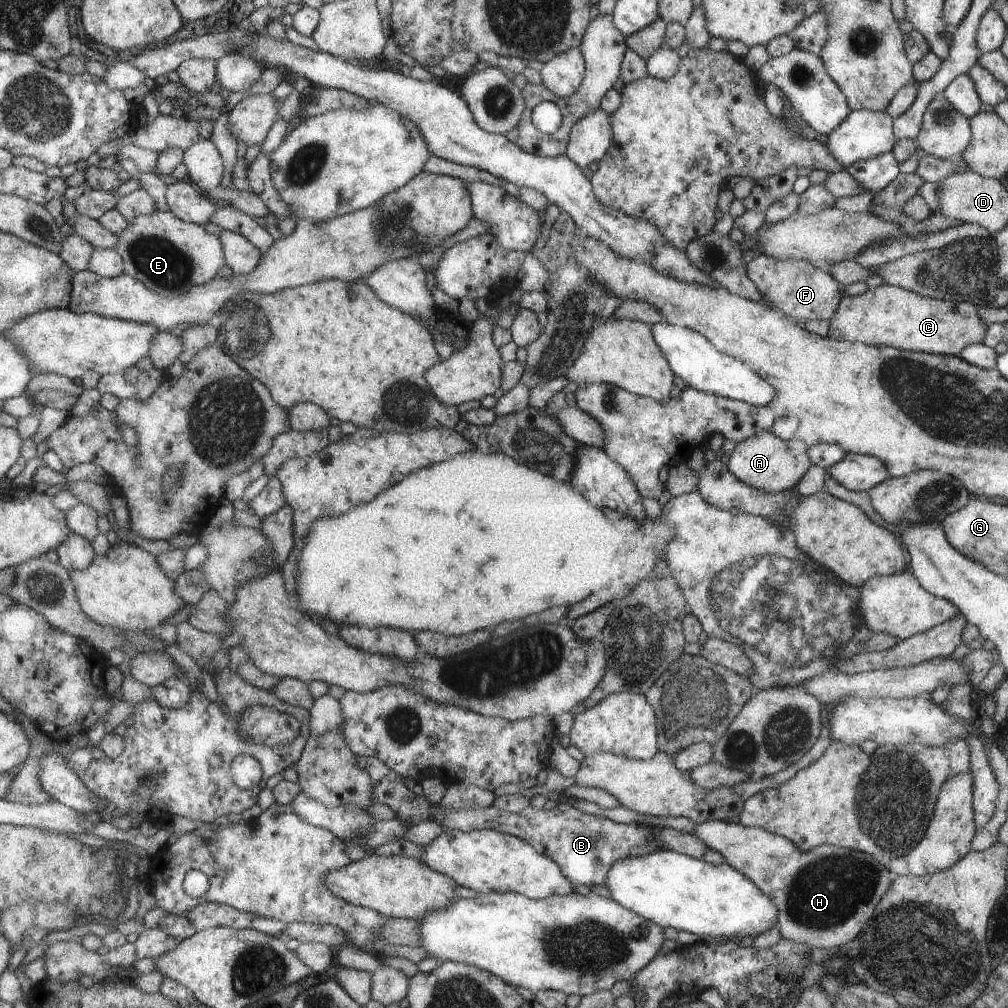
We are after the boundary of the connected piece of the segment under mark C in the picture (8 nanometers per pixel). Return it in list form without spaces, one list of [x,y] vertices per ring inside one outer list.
[[[884,283],[876,288],[869,288],[860,296],[850,296],[844,293],[838,310],[829,320],[830,338],[856,342],[865,345],[894,347],[903,351],[930,353],[933,355],[961,356],[962,350],[974,343],[982,343],[987,324],[982,322],[978,314],[978,306],[972,301],[951,301],[933,299],[918,293],[900,288],[896,285]]]

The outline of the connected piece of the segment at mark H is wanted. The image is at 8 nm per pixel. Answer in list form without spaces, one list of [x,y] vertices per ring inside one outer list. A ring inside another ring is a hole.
[[[706,821],[698,823],[694,834],[706,843],[708,849],[714,849],[725,858],[731,867],[739,869],[763,893],[771,897],[779,909],[777,928],[785,939],[806,943],[810,947],[821,949],[837,949],[856,935],[871,920],[879,900],[883,898],[897,874],[887,868],[885,862],[876,857],[849,848],[837,847],[822,843],[810,850],[804,851],[789,838],[777,835],[760,827],[745,827],[730,821]]]

